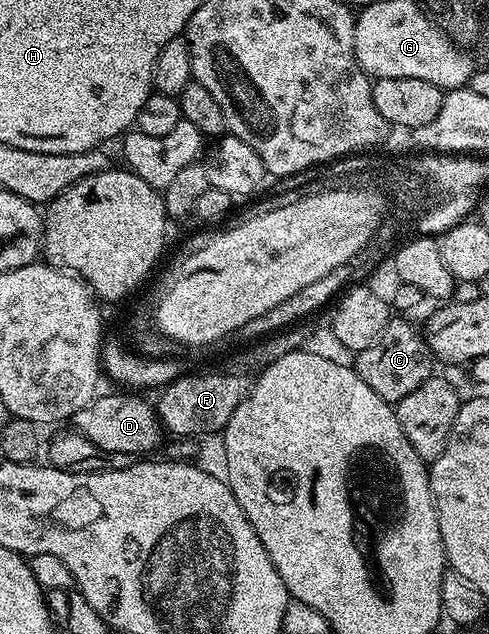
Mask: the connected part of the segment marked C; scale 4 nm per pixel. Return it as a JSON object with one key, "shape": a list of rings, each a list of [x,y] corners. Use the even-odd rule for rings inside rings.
{"shape":[[[397,315],[390,320],[389,326],[371,343],[371,347],[360,350],[356,354],[355,368],[359,379],[375,391],[384,401],[396,403],[403,399],[403,395],[411,395],[419,383],[423,383],[428,377],[434,376],[435,358],[429,351],[429,345],[425,341],[424,332],[417,329],[404,316]]]}

